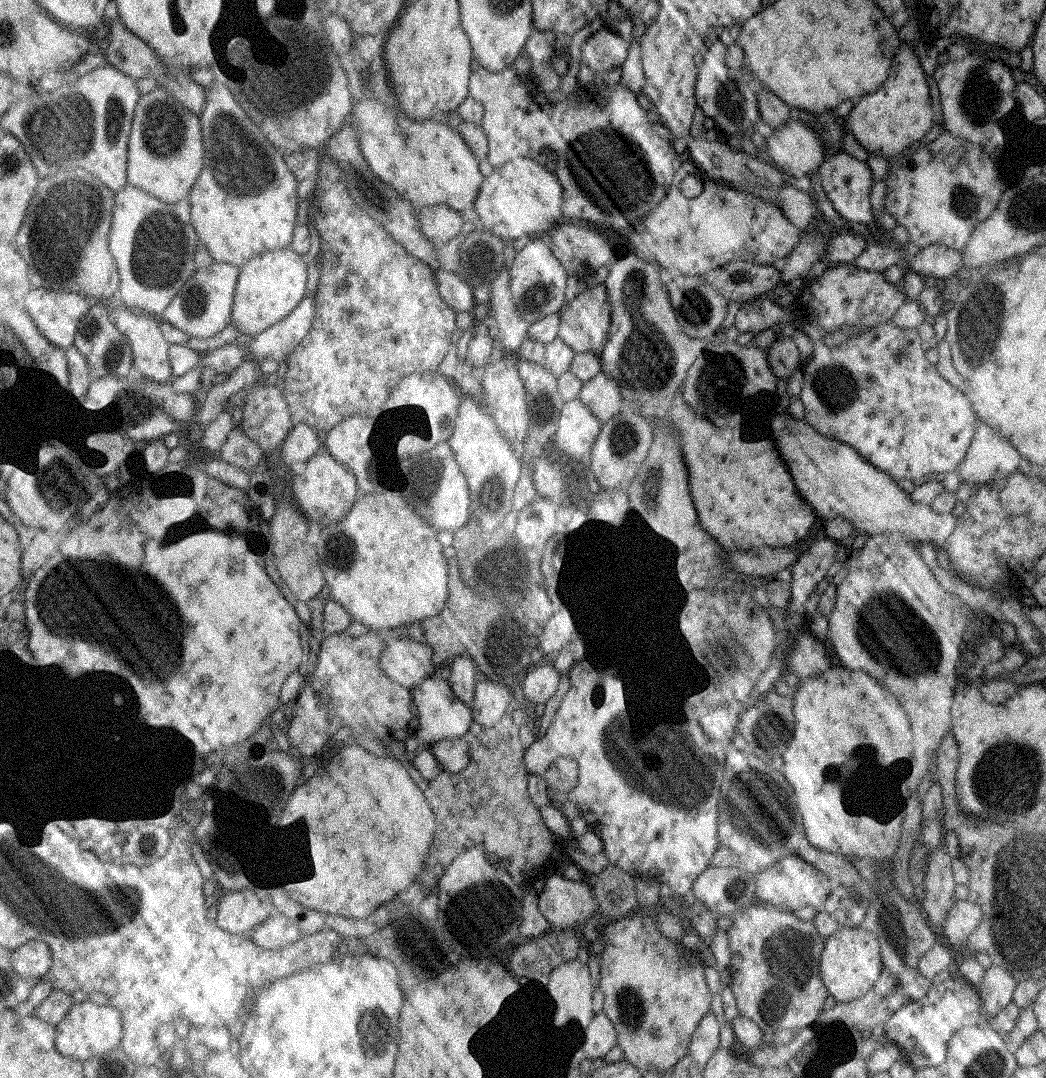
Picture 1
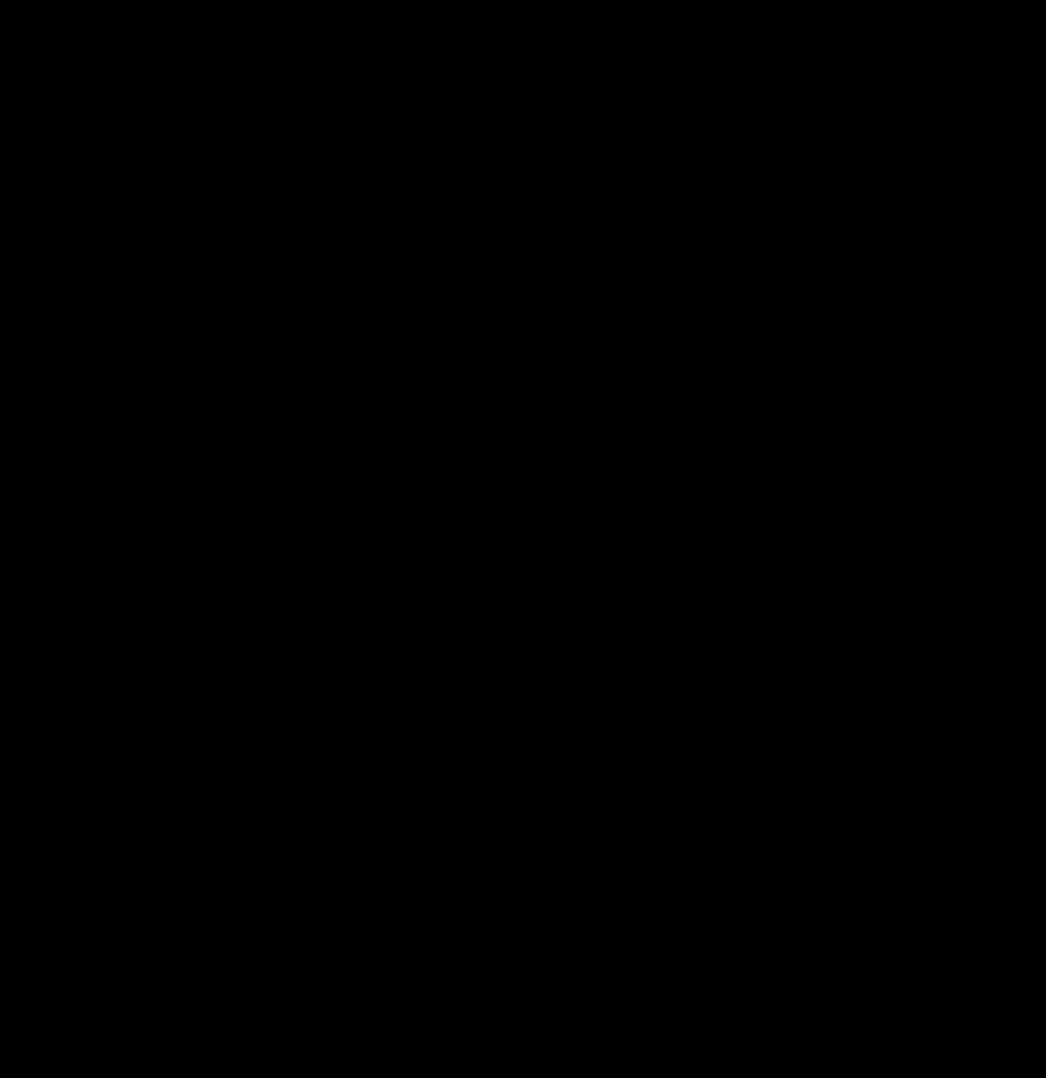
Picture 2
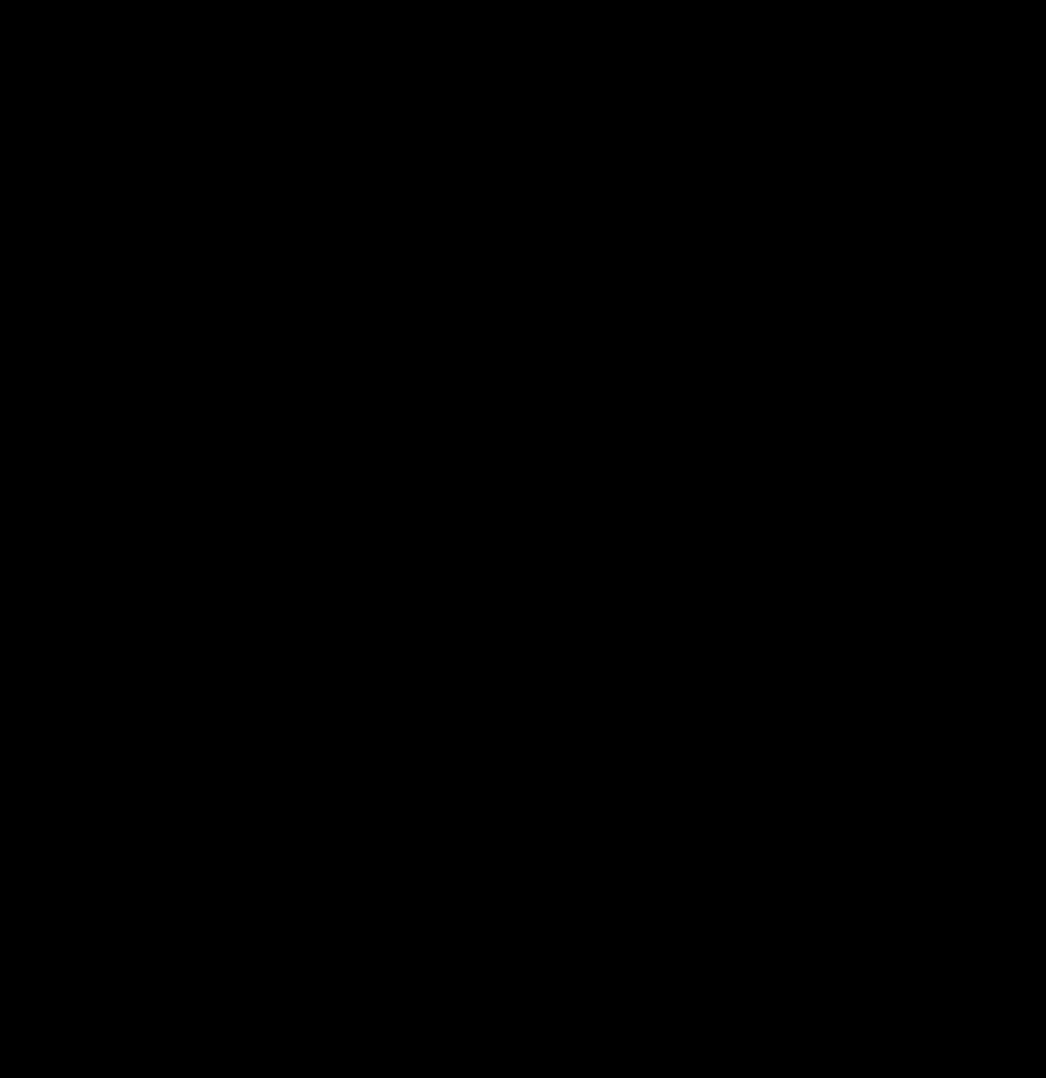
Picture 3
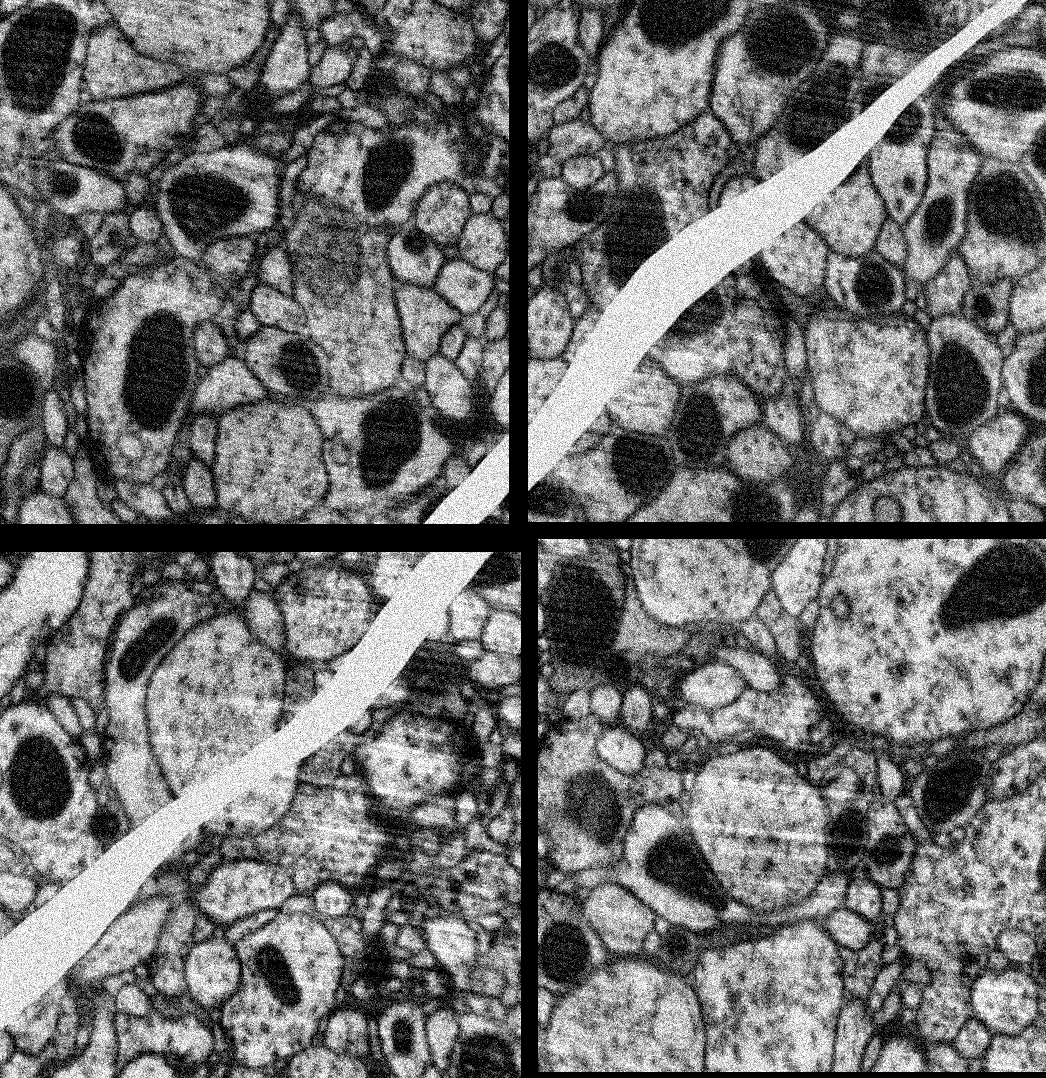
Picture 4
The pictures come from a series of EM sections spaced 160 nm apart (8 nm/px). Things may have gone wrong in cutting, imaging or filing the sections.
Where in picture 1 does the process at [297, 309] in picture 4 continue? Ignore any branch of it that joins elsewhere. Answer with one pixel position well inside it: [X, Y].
[758, 314]

